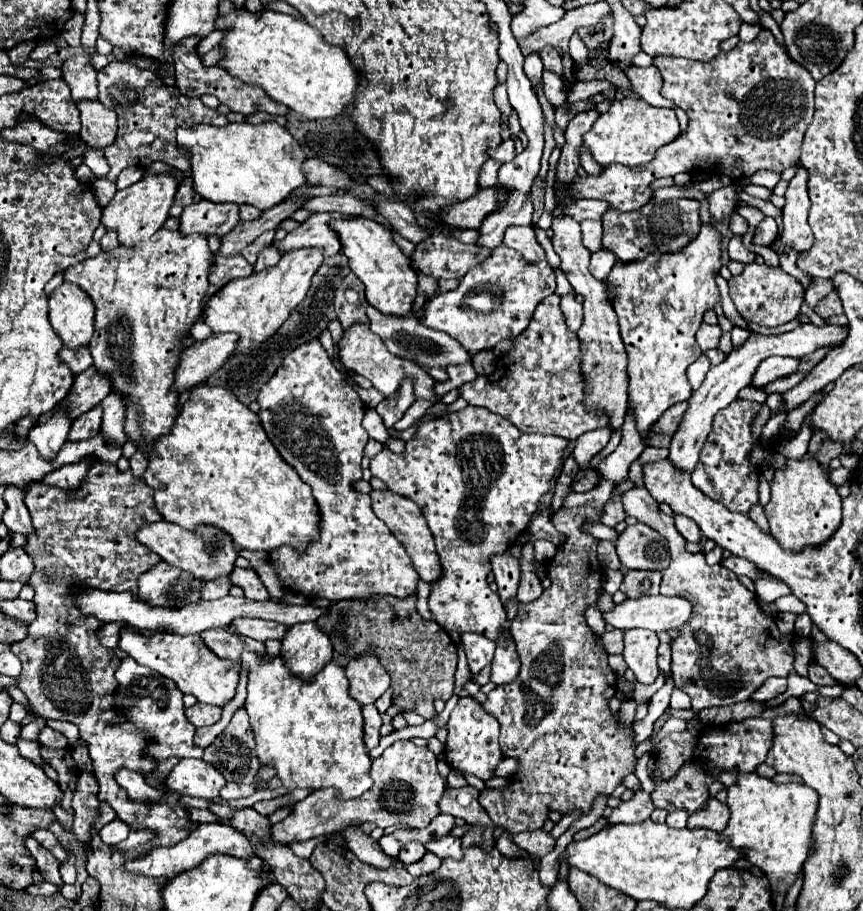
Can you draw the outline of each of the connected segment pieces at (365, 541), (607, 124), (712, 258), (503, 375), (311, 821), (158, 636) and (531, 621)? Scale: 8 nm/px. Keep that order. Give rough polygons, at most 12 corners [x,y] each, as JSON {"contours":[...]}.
{"contours":[[[320,341],[258,395],[318,503],[318,539],[270,553],[308,599],[416,595],[356,491],[364,403]],[[614,99],[584,145],[638,167],[680,135],[674,109]],[[712,223],[606,283],[642,437],[688,401],[720,293]],[[546,297],[514,347],[458,393],[524,433],[578,439],[580,341]],[[396,741],[350,801],[320,789],[272,827],[294,841],[344,825],[422,829],[440,813],[436,755]],[[124,627],[120,649],[200,703],[224,707],[240,665],[198,635]],[[560,509],[552,585],[512,621],[520,673],[482,705],[504,789],[508,833],[588,815],[636,769],[616,675],[584,621],[598,539]]]}

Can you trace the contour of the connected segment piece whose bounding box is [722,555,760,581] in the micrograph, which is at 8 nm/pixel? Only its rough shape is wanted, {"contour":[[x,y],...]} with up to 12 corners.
{"contour":[[742,557],[724,559],[722,565],[738,577],[760,579],[760,569]]}

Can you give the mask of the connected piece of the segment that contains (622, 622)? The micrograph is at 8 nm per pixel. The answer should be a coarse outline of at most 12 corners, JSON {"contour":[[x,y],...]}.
{"contour":[[682,597],[624,599],[602,613],[616,629],[680,629]]}

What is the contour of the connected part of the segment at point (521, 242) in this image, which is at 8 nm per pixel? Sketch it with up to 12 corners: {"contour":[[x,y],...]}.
{"contour":[[508,227],[506,247],[524,253],[530,261],[546,259],[534,229]]}

